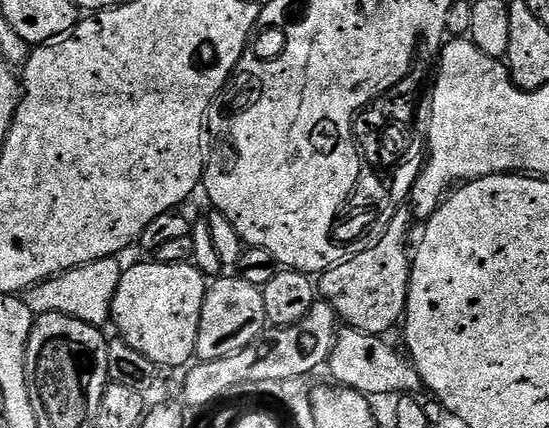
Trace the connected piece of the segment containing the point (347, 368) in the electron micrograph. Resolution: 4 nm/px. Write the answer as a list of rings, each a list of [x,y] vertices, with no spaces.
[[[349,326],[343,327],[338,333],[336,342],[332,346],[332,354],[328,361],[328,369],[334,375],[333,383],[335,385],[351,388],[362,393],[367,398],[374,396],[386,396],[389,392],[393,394],[418,394],[423,391],[422,379],[415,370],[413,363],[401,351],[397,352],[392,345],[382,336],[373,336],[367,332],[361,332]]]

